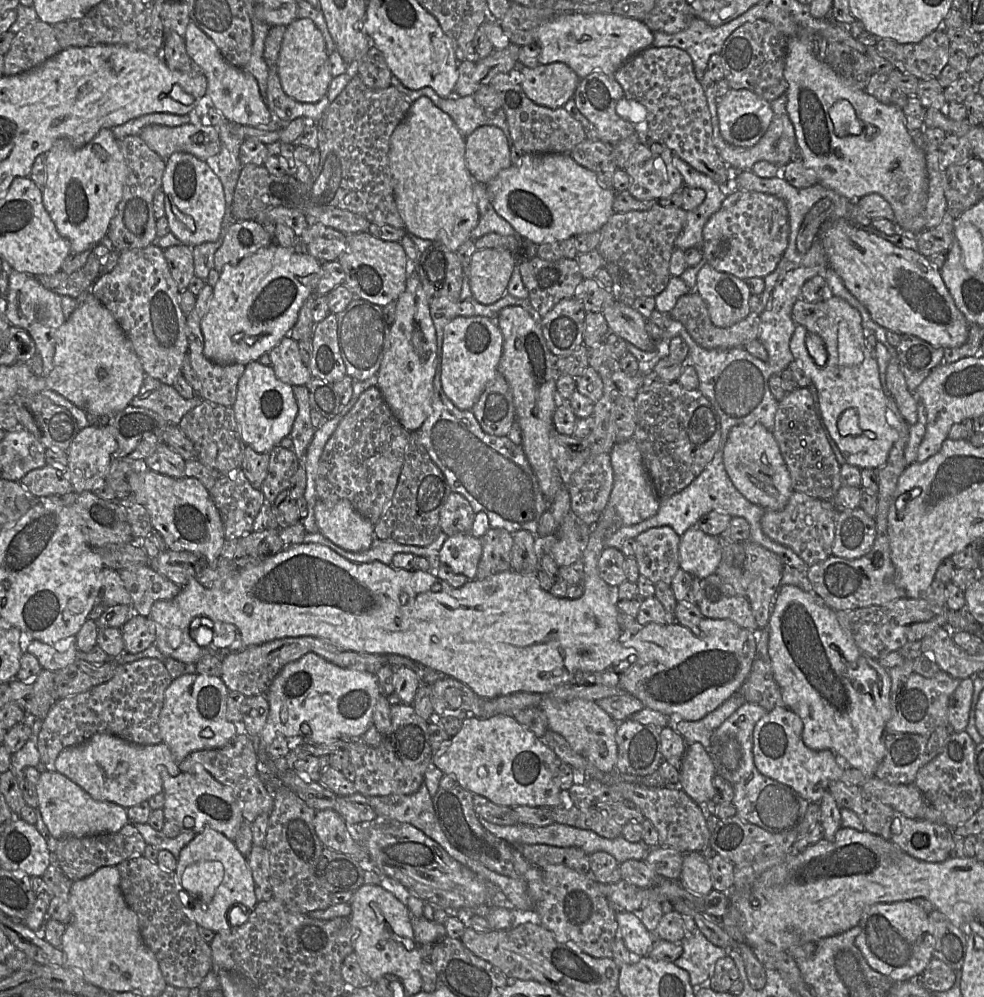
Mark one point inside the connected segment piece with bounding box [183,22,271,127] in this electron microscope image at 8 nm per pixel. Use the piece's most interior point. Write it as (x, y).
(235, 93)

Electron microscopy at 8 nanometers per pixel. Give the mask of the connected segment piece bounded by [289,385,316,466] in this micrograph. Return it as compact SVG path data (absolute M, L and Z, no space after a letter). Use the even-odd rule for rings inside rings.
M295 385L292 388L298 404L298 414L289 437L293 442L293 452L299 460L299 465L304 466L307 450L316 429L311 422L308 389L305 385Z

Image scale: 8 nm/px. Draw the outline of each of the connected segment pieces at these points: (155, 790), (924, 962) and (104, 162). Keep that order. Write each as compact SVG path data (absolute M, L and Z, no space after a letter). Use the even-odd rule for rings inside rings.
M96 733L82 744L65 748L55 760L56 771L80 786L93 799L114 802L124 808L148 801L163 791L158 765L165 766L172 776L180 772L164 742L140 745L108 733Z
M911 900L875 904L864 911L859 926L861 932L855 939L856 947L861 951L866 962L873 970L894 981L908 981L919 978L932 959L934 937L929 922L929 914Z
M103 128L81 147L59 139L46 156L46 182L41 189L44 207L60 235L69 241L71 252L92 249L107 238L110 222L123 195L127 165L118 140L112 129Z

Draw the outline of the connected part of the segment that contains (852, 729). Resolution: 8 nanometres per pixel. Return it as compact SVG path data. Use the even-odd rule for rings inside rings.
M793 585L780 586L774 600L767 631L769 634L767 659L771 664L775 681L780 687L785 707L797 714L803 722L802 739L805 745L814 751L830 750L834 754L844 757L852 767L859 769L866 776L874 776L886 754L883 735L891 717L891 680L888 670L857 646L851 635L840 625L835 611L828 607L818 595Z

